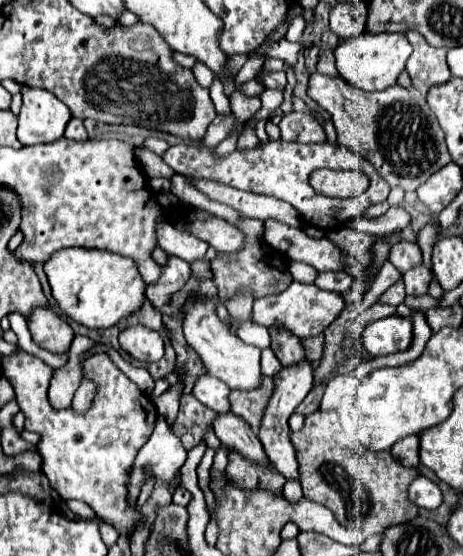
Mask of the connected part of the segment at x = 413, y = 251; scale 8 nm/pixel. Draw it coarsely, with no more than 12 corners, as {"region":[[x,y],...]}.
{"region":[[414,241],[392,245],[390,263],[400,273],[422,263]]}

